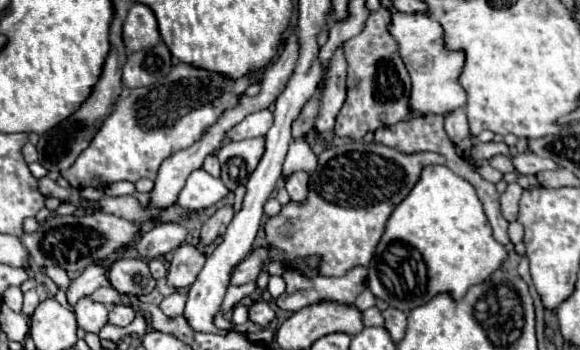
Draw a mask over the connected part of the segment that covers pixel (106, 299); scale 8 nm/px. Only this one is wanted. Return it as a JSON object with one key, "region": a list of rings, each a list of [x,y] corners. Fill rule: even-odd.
{"region":[[[101,287],[101,289],[97,289],[93,295],[91,295],[91,299],[97,299],[99,303],[121,303],[121,295],[113,289],[113,287]]]}

